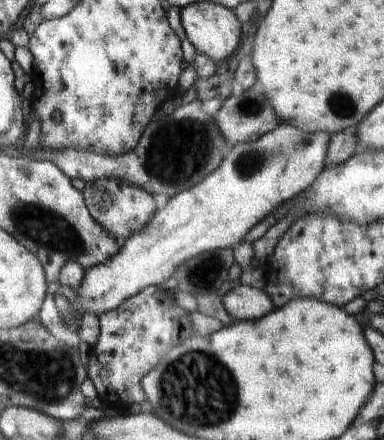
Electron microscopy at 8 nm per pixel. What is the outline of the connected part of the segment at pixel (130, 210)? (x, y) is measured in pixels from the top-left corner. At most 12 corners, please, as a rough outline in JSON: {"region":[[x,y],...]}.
{"region":[[86,182],[85,206],[122,245],[157,210],[143,188]]}

